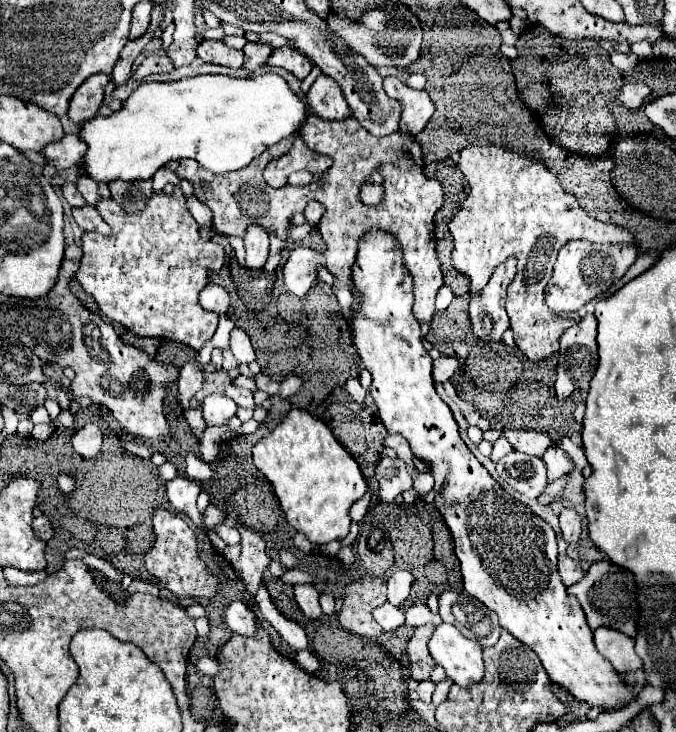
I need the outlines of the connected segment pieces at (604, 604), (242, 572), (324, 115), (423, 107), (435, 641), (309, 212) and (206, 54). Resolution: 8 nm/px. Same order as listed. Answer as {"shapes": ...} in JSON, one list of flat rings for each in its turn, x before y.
{"shapes":[[[602,560,590,566,586,576,568,588,570,596,576,596,582,604,582,610,588,618,588,626,594,630,596,626,612,626,622,634,636,634,636,620,638,620,638,606,634,594,634,578,626,570,612,566,612,562]],[[237,524,236,528,241,534,241,554,234,569,237,569,237,576,246,584,244,598,248,598,248,594,254,594,258,590,262,572,270,564,270,558,266,554,266,542,258,532,252,532,242,524]],[[320,74,318,80,312,84,306,100,312,114,322,120,344,120,350,116,350,108,340,86,336,86,336,82,332,82,332,78,324,74]],[[392,76,384,78,384,90,390,98,402,104,399,131,416,136,426,126,434,110,428,94,424,90,408,88,400,78,392,78]],[[440,624,430,638,432,658,446,670,458,686,472,686,484,676,482,648,456,630,452,624]],[[310,200,308,202,308,206,306,206,306,210,304,210,304,216,306,216,306,220,308,222,312,222,312,224,318,224,320,222,320,218,324,216,324,206,320,204,320,202,316,202,316,200]],[[204,40,202,44,198,44,196,54,204,62,220,64,220,66,228,66,228,68,240,68,242,56,244,56,240,50,228,48,222,40]]]}

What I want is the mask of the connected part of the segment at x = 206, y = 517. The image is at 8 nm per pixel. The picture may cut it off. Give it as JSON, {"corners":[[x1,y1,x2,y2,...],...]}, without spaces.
{"corners":[[208,504,208,508,202,512,202,520,204,520,206,528,208,528,210,532,214,532,214,530,216,530,216,526,218,526,218,524,222,524,222,522,226,520,226,514,224,514,218,506]]}

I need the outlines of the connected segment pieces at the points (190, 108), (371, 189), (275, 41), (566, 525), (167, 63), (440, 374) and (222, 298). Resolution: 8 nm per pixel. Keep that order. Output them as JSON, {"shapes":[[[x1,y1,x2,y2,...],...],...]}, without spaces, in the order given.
{"shapes":[[[278,74,252,78,194,76,174,82,144,82,128,96,128,100,124,100,120,110,110,116,94,116,80,126,78,136,88,146,82,158,82,168,86,176,102,184,116,180,150,180,160,166,182,158,192,158,214,174,234,172,248,166,252,158,260,156,268,146,280,142,280,138,296,134,302,118,304,104]],[[368,184,368,186,362,186,362,188,360,188,360,202,366,204,366,206,376,206,376,204,380,204,382,196,384,196,384,186]],[[264,33,261,34,261,36,259,35,259,38,262,38,262,43,267,43,271,46,274,46,273,50,276,50,283,46,296,49,294,44,289,39,275,33]],[[562,508,562,512,560,512,560,530,562,530,562,538,568,544,578,542,580,524,582,524,582,518,572,508]],[[150,54,146,56,146,60,138,66,138,70,132,74,132,78,142,80,150,74,162,74,162,72,172,72,174,70,174,62,166,56,166,54]],[[440,356,438,360,434,360,434,372,432,378,434,382,446,382,454,372,458,370,458,362,452,356]],[[208,284,202,292,200,292,200,306,204,306,210,312,216,314,226,314,230,304,230,296,226,292,226,288,218,286,218,284]]]}

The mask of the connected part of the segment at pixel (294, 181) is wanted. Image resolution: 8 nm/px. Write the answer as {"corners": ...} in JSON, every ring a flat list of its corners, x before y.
{"corners":[[306,170,296,172,296,174,292,174,292,176,288,178,288,184,290,184,290,186,308,186,308,184,312,184,312,182,314,182,314,176,308,174]]}

